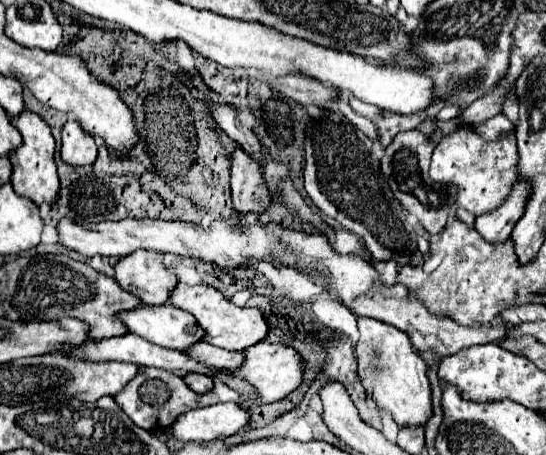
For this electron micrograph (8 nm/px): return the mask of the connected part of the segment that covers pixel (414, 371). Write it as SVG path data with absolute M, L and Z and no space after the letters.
M357 318L359 342L357 342L357 374L369 398L385 408L399 426L419 426L431 416L431 386L425 376L427 364L411 344L405 332L393 328L375 318Z

